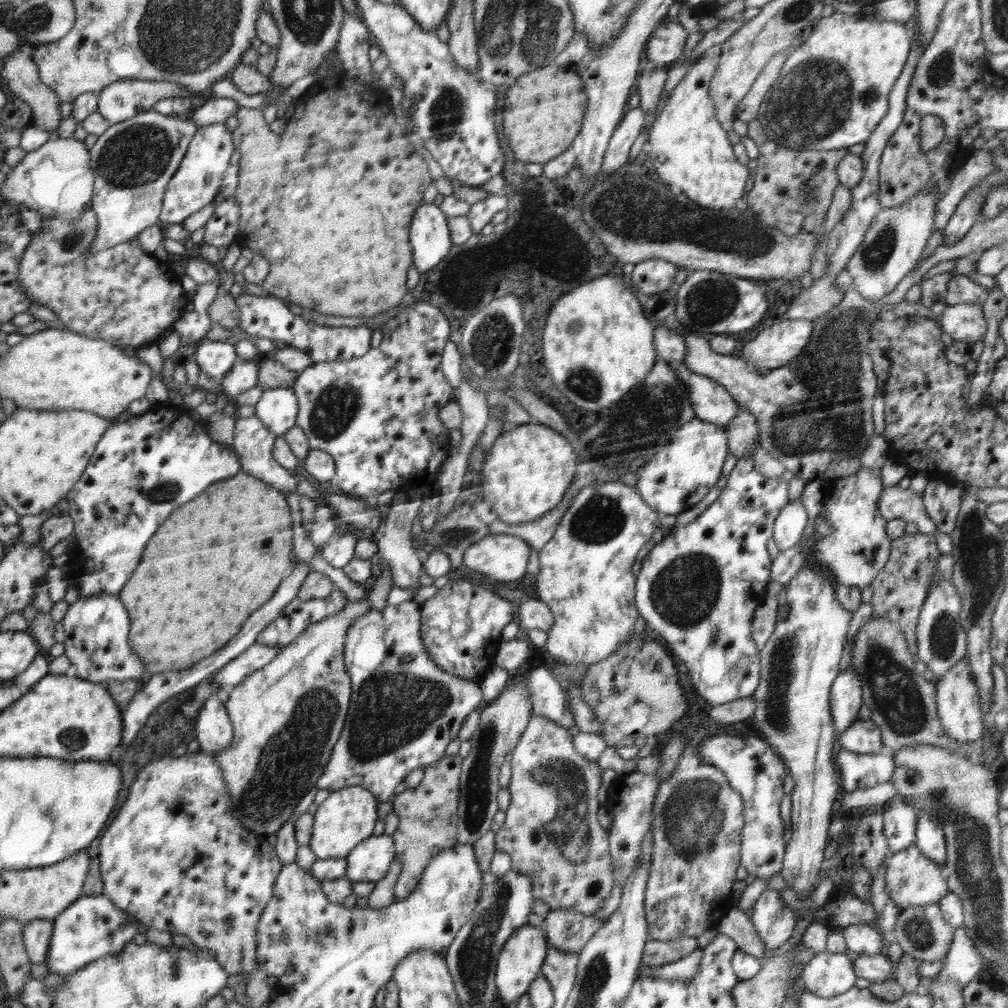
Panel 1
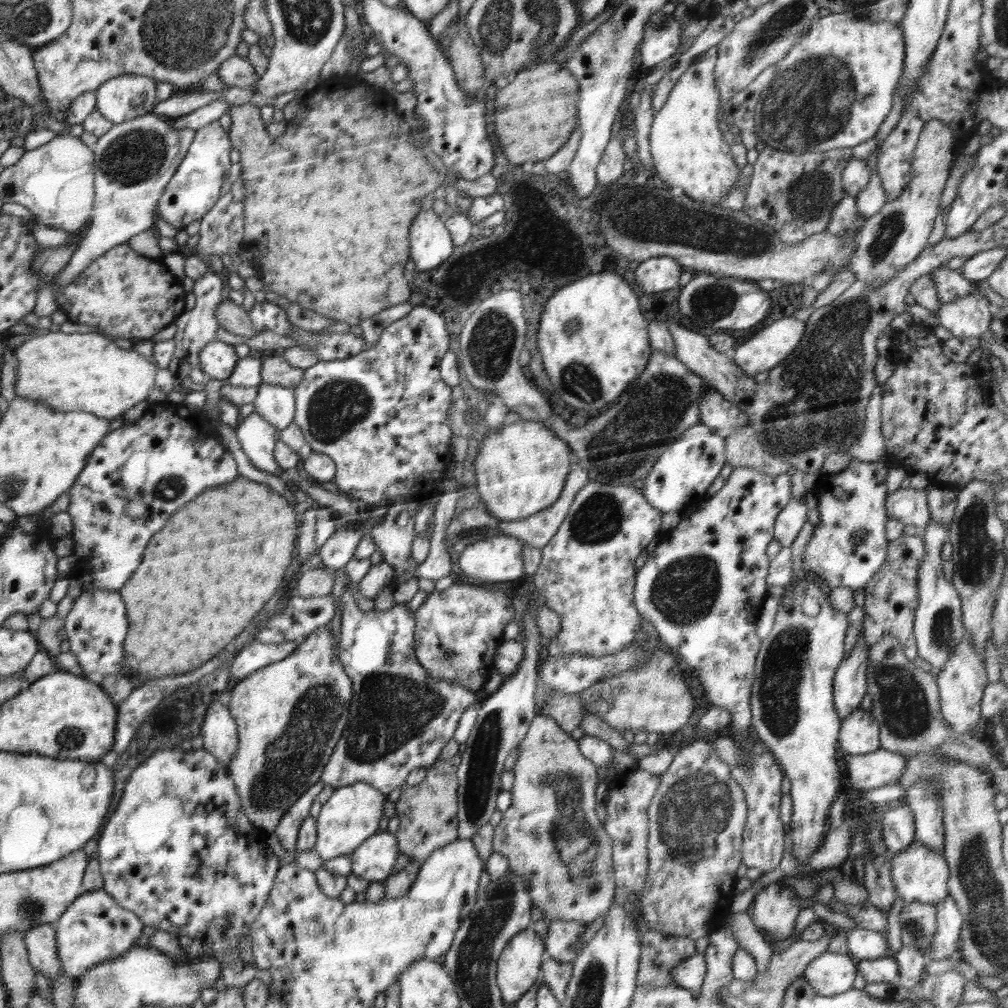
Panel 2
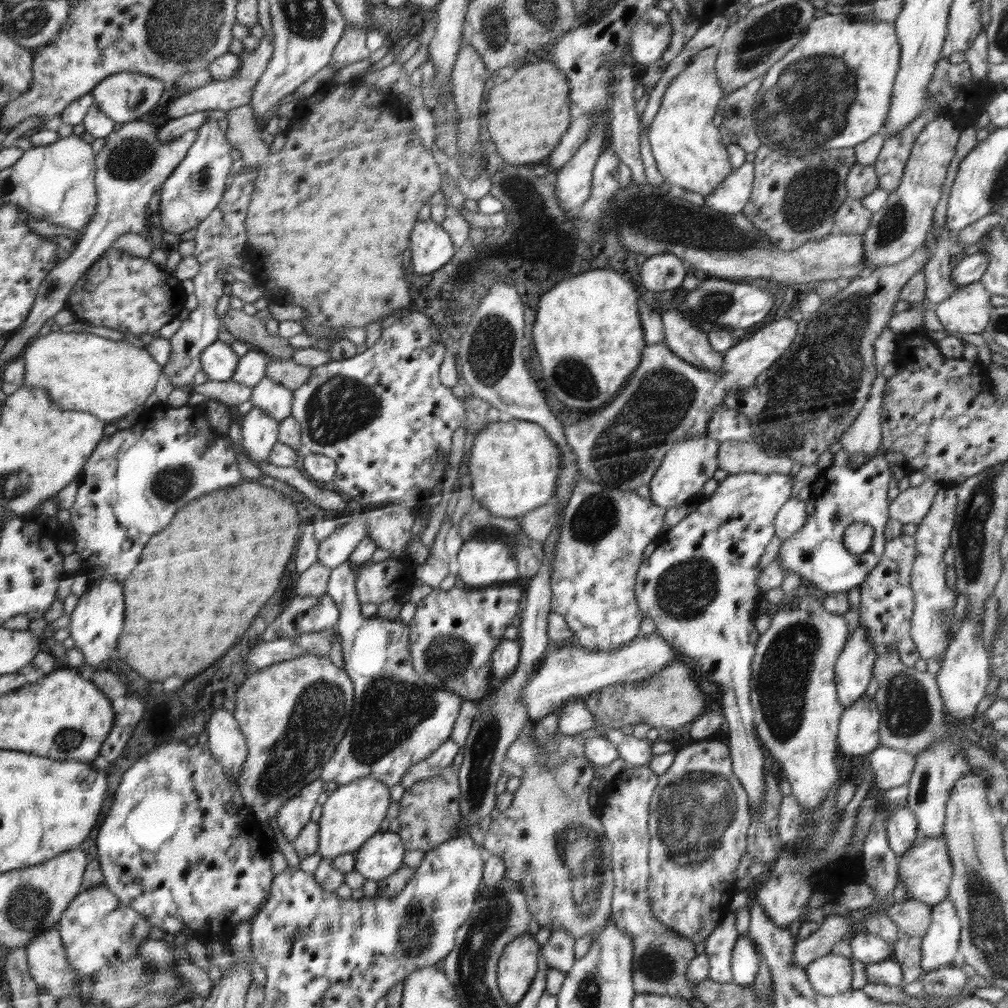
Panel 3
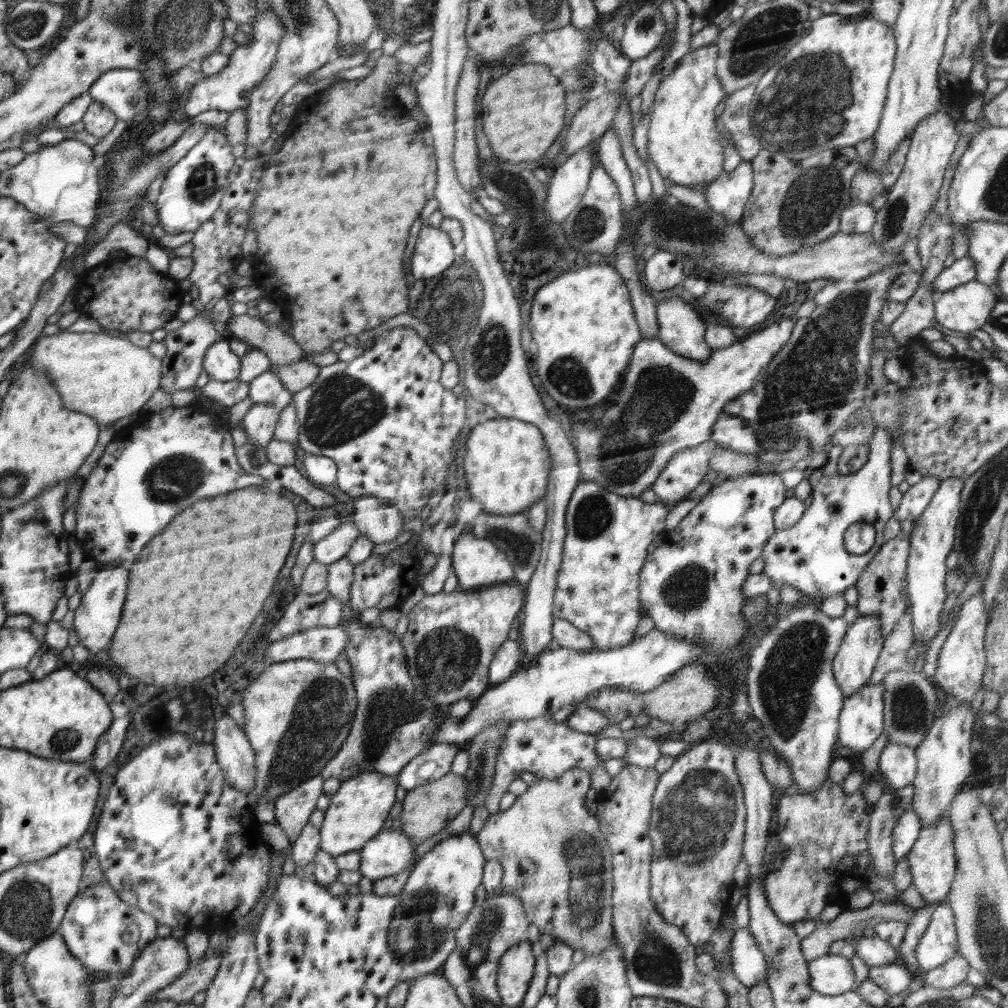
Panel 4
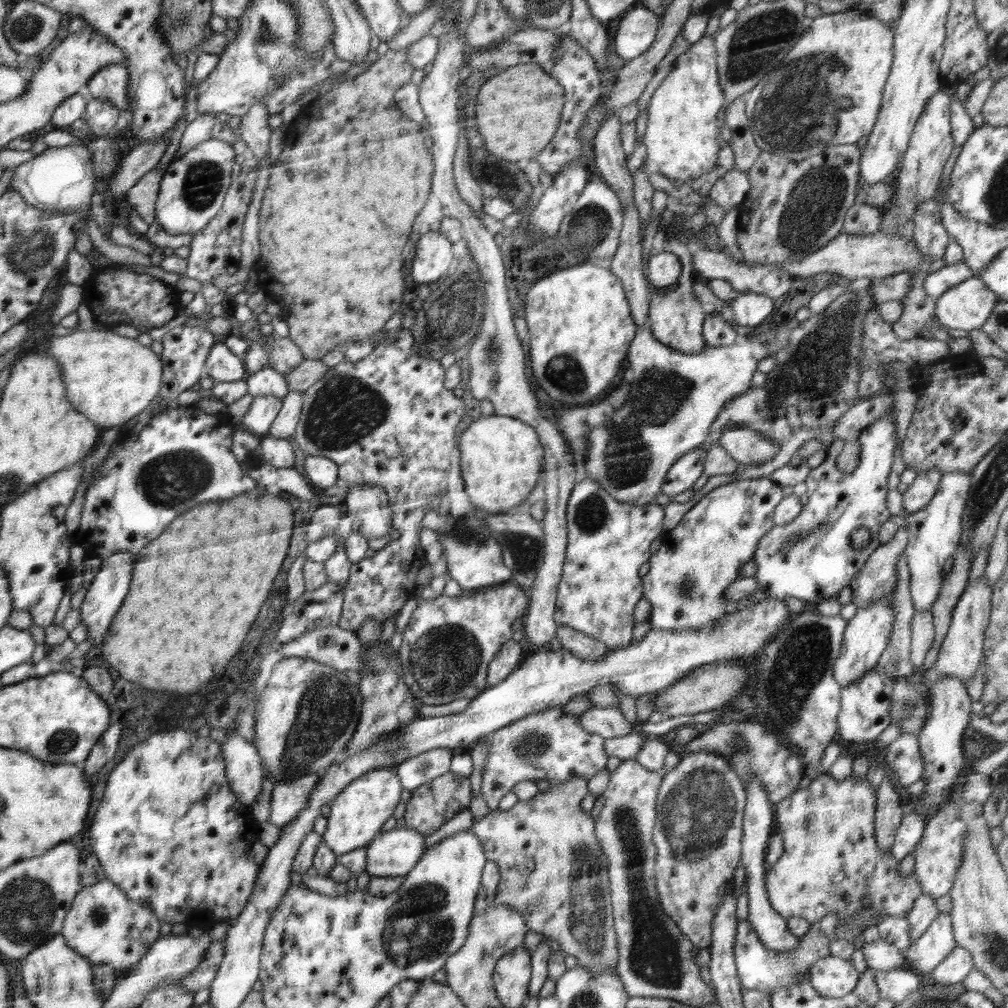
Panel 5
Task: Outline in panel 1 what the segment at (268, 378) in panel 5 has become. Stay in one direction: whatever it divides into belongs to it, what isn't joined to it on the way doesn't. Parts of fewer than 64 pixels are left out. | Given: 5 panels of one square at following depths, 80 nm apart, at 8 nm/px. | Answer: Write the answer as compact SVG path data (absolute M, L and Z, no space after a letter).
M291 387L263 389L260 400L253 405L255 415L277 437L283 436L295 425L299 406Z

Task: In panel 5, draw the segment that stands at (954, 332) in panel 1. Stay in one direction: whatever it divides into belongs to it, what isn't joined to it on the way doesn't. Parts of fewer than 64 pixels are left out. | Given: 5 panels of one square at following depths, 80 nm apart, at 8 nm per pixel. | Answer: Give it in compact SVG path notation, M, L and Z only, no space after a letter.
M972 276L937 298L935 316L944 327L979 329L999 301L999 296L980 277Z

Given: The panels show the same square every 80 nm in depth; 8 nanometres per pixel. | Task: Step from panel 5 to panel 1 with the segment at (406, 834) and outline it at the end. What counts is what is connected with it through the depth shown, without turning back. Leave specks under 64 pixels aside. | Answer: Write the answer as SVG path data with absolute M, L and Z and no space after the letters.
M372 835L371 839L363 840L358 847L346 857L347 860L347 874L351 882L356 881L372 881L376 882L382 880L388 872L389 866L392 864L394 857L394 841L391 835Z

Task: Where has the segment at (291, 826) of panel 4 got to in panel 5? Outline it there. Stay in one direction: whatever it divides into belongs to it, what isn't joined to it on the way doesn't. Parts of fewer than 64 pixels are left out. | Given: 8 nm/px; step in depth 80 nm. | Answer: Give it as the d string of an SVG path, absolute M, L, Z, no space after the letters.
M310 773L274 784L267 821L281 827L291 823L306 806L320 777L320 774Z

